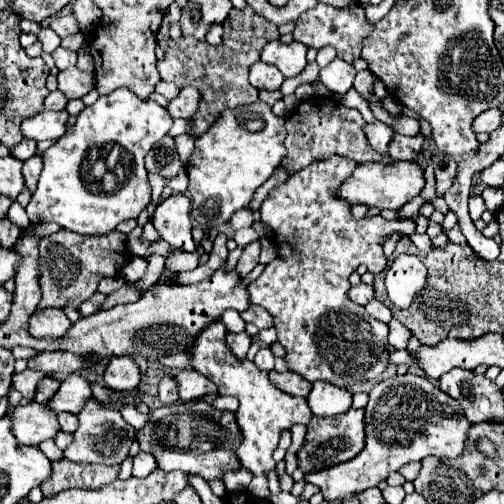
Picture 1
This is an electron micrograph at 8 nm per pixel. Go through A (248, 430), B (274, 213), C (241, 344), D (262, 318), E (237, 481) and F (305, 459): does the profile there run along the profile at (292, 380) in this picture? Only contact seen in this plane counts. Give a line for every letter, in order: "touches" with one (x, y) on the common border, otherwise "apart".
A: touches (283, 390)
B: touches (301, 376)
C: apart
D: apart
E: apart
F: apart

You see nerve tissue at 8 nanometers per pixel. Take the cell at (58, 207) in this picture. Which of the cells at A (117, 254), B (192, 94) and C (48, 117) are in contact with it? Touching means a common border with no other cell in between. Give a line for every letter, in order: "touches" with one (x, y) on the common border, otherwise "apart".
A: touches (86, 236)
B: touches (169, 113)
C: touches (63, 135)

